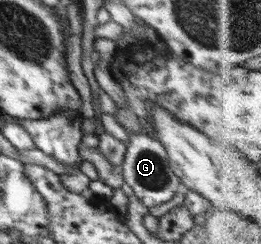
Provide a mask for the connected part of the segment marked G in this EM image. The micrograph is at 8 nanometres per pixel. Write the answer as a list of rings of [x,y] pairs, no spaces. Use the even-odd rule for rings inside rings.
[[[128,133],[129,144],[122,162],[124,182],[132,187],[144,206],[152,208],[169,202],[176,197],[181,181],[170,166],[170,160],[164,146],[156,139],[143,133]]]

